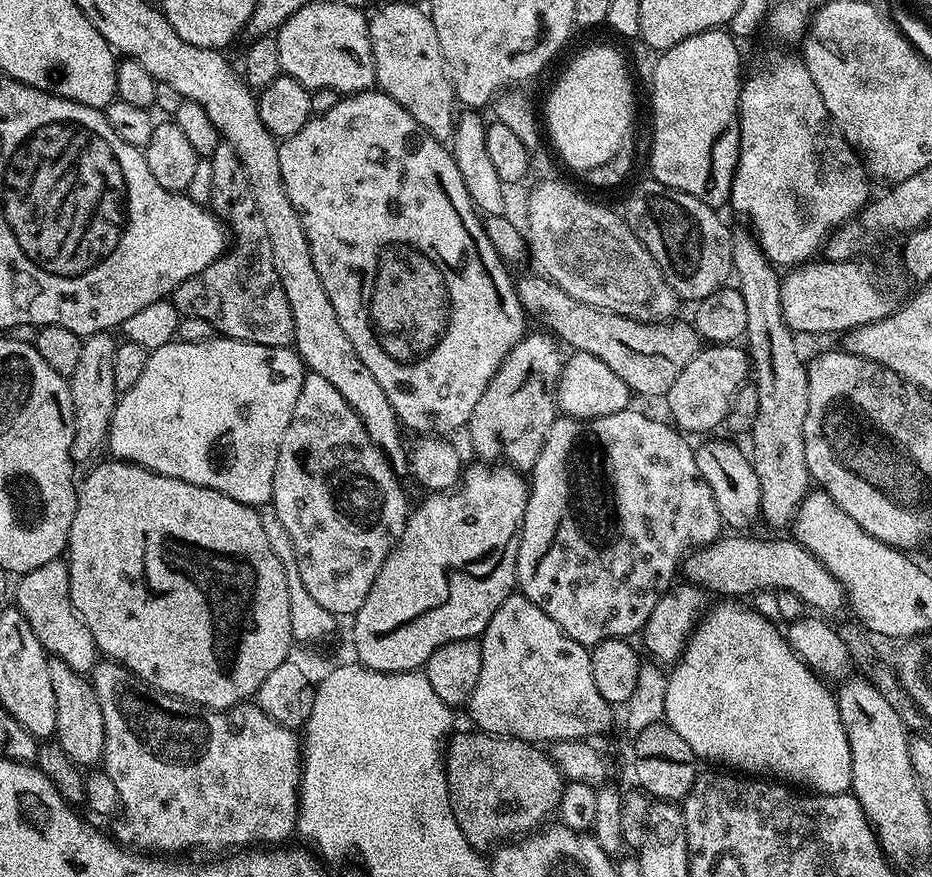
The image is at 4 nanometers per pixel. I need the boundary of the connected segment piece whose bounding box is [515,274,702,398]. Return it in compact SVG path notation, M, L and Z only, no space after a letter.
M535 275L515 281L516 293L525 313L529 317L541 316L543 327L561 345L569 344L572 352L594 354L594 358L606 362L606 366L610 366L610 370L614 370L614 374L618 374L618 378L622 378L637 397L667 397L668 388L674 386L674 378L682 374L686 362L690 362L702 347L700 335L691 323L645 322L604 312L586 302L578 302L578 298L570 298L566 290L559 288L547 276Z

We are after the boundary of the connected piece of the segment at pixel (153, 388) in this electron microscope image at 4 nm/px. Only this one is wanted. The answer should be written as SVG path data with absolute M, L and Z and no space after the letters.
M217 335L206 342L160 344L149 351L146 370L117 399L108 427L106 448L115 459L137 464L166 478L194 482L234 498L234 502L264 506L272 499L274 470L282 434L290 426L294 402L306 375L295 347L275 348Z

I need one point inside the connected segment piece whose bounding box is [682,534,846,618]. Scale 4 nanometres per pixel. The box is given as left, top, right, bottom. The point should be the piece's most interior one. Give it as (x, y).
(737, 567)

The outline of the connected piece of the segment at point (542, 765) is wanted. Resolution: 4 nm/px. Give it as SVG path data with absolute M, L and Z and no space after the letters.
M479 730L471 731L457 731L447 741L444 773L448 775L448 794L452 798L454 818L460 823L466 842L470 842L470 846L477 852L484 854L487 853L487 848L495 849L505 842L523 838L539 829L549 819L547 816L559 809L566 778L552 761L551 755L529 740L519 740L513 736L490 736Z

